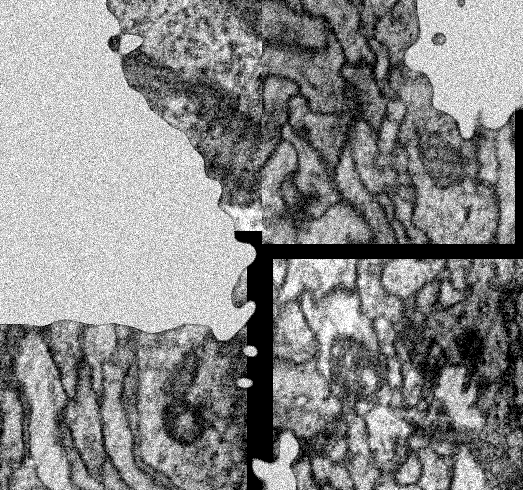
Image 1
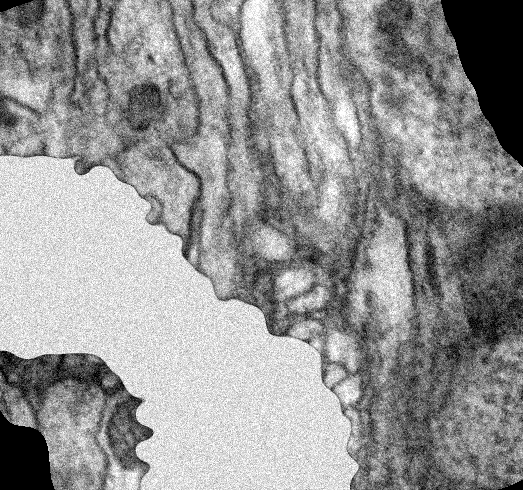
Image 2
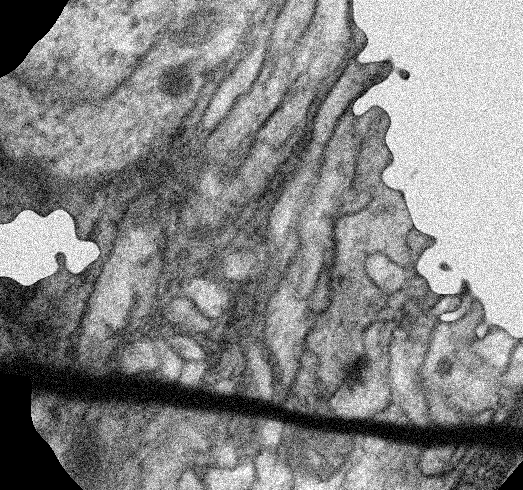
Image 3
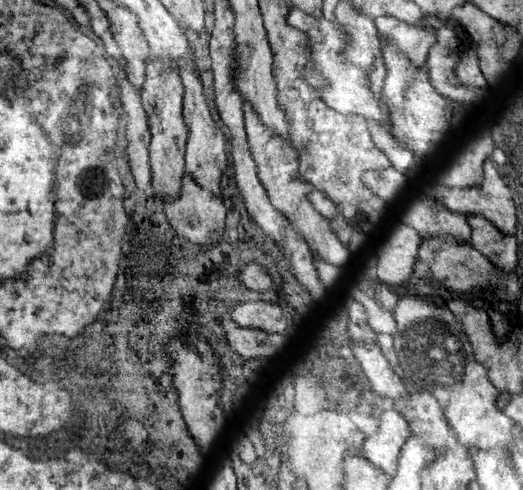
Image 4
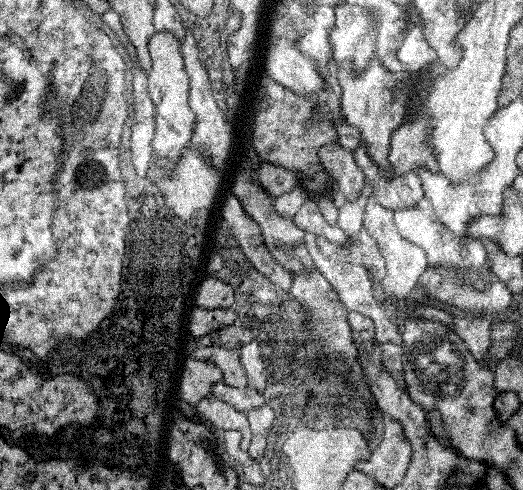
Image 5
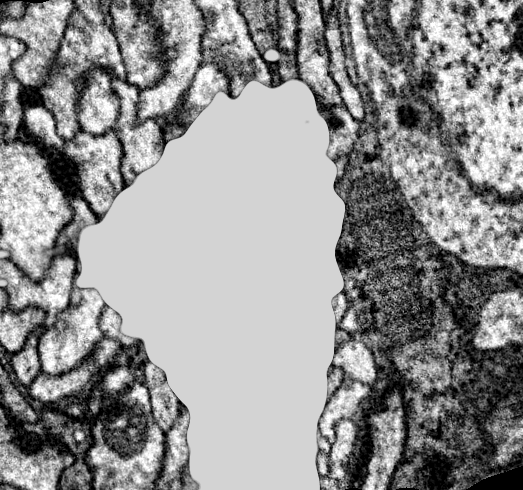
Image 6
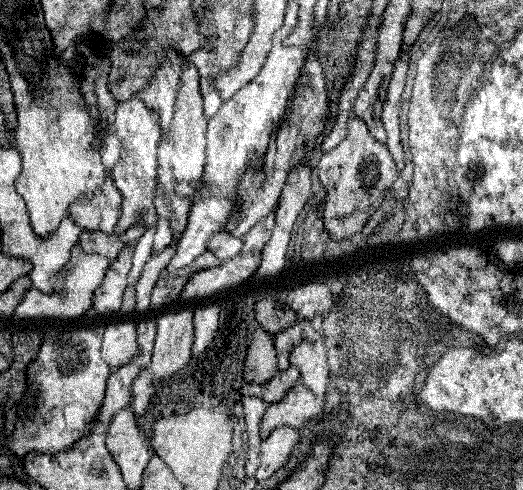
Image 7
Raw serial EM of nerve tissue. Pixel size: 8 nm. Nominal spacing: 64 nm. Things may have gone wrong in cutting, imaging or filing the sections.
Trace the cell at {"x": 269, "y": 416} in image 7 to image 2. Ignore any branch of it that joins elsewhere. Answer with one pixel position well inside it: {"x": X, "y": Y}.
{"x": 346, "y": 395}

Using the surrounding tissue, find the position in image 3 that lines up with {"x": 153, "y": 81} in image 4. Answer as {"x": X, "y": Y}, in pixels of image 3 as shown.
{"x": 290, "y": 43}

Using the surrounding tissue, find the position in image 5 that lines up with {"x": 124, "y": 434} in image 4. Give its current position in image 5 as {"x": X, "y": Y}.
{"x": 126, "y": 424}

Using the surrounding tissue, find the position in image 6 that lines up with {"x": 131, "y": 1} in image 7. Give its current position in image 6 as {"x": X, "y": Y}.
{"x": 54, "y": 51}

